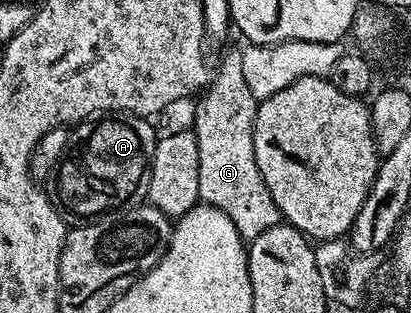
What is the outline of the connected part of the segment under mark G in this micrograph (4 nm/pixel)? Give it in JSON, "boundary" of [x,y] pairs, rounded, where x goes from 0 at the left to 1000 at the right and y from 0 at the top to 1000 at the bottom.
{"boundary":[[[582,157],[543,179],[540,214],[528,214],[506,284],[479,316],[467,412],[487,460],[484,636],[504,658],[535,665],[574,716],[574,741],[591,767],[616,767],[633,741],[679,719],[681,687],[642,562],[633,562],[633,537],[623,537],[618,387],[630,316],[613,307],[613,281],[594,256],[589,176]]]}

